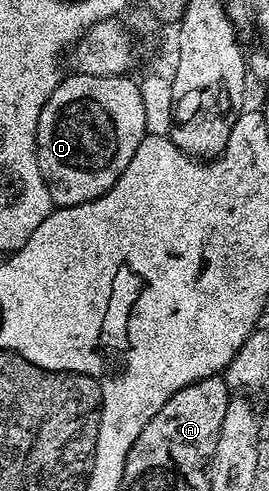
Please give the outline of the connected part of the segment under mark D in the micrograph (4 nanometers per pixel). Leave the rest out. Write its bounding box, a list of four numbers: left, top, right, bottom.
[36,72,148,207]

